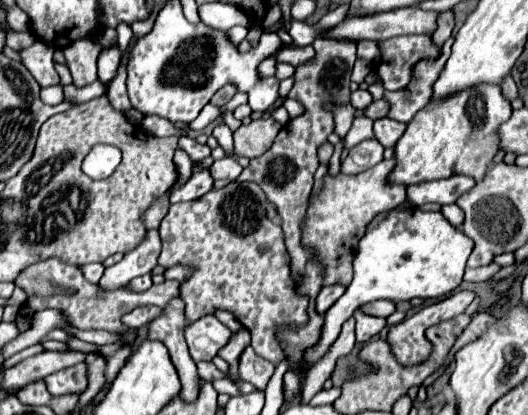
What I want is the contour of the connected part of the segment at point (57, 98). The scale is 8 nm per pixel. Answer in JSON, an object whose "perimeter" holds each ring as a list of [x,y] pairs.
{"perimeter":[[[57,84],[57,86],[47,86],[47,88],[41,88],[41,100],[49,106],[55,106],[55,104],[61,104],[63,102],[63,88]]]}

